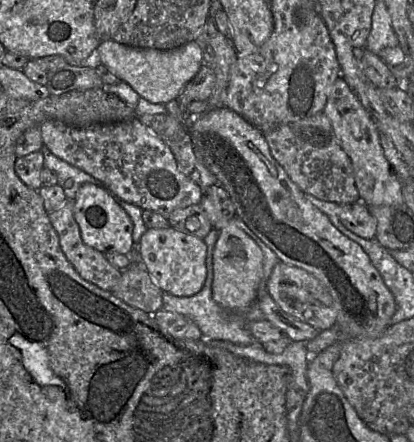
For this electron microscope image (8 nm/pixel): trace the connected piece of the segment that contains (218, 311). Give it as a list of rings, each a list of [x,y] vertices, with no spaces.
[[[212,230],[205,238],[204,243],[207,247],[206,253],[206,281],[202,290],[191,297],[176,297],[171,294],[164,293],[162,296],[163,299],[163,307],[162,310],[166,310],[169,312],[174,312],[177,314],[181,314],[191,321],[193,321],[202,333],[202,337],[207,340],[217,340],[217,341],[226,341],[235,345],[243,346],[243,345],[251,345],[254,343],[258,343],[255,341],[253,336],[251,335],[248,327],[247,320],[262,318],[259,310],[257,308],[257,302],[255,302],[252,308],[249,310],[248,314],[243,316],[239,314],[234,314],[223,310],[212,297],[212,282],[213,282],[213,252],[215,248],[215,244],[219,237],[218,230]]]

